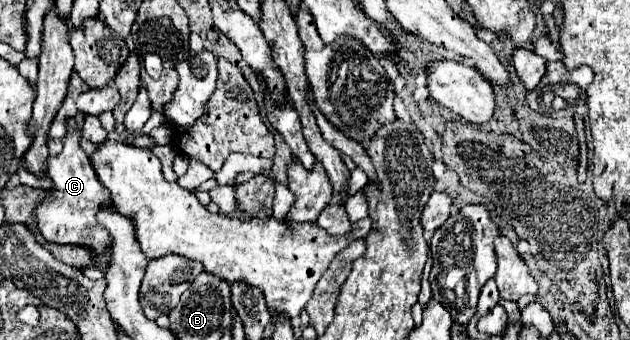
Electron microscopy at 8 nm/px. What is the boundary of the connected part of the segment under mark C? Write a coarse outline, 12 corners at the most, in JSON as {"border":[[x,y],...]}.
{"border":[[83,118],[65,126],[63,152],[47,160],[51,198],[37,206],[47,242],[91,246],[109,262],[97,222],[109,202],[81,150]]}

